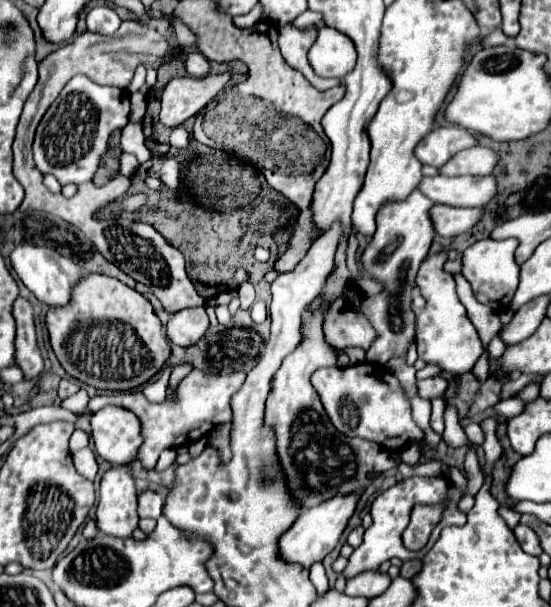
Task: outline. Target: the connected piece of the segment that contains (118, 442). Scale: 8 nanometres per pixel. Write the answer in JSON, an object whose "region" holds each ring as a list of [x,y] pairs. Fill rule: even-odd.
{"region":[[[104,406],[92,414],[90,434],[96,452],[110,464],[132,462],[138,446],[142,444],[136,414],[122,406]]]}

